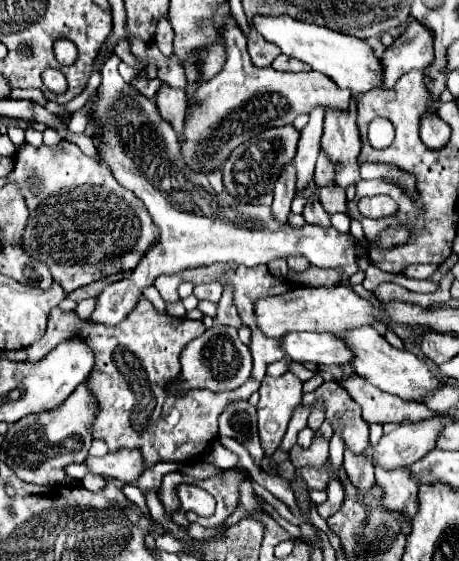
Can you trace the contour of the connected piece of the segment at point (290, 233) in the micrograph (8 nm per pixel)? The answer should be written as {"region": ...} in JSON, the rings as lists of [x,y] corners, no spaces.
{"region":[[[109,54],[101,68],[103,80],[93,112],[103,120],[107,136],[97,142],[97,148],[115,180],[143,200],[159,230],[159,240],[147,248],[145,256],[129,276],[105,286],[87,324],[121,324],[137,306],[143,290],[153,286],[159,276],[179,274],[191,268],[213,264],[259,266],[269,264],[273,258],[303,254],[315,266],[341,268],[349,276],[359,272],[355,266],[355,240],[351,234],[339,234],[335,228],[321,230],[319,226],[309,224],[301,230],[295,230],[289,224],[287,228],[281,228],[281,224],[275,224],[269,208],[239,204],[239,200],[231,200],[227,192],[215,194],[207,182],[207,174],[191,172],[191,168],[179,160],[175,130],[165,120],[159,120],[153,100],[137,94],[137,90],[121,78],[117,72],[119,64],[119,56]]]}

